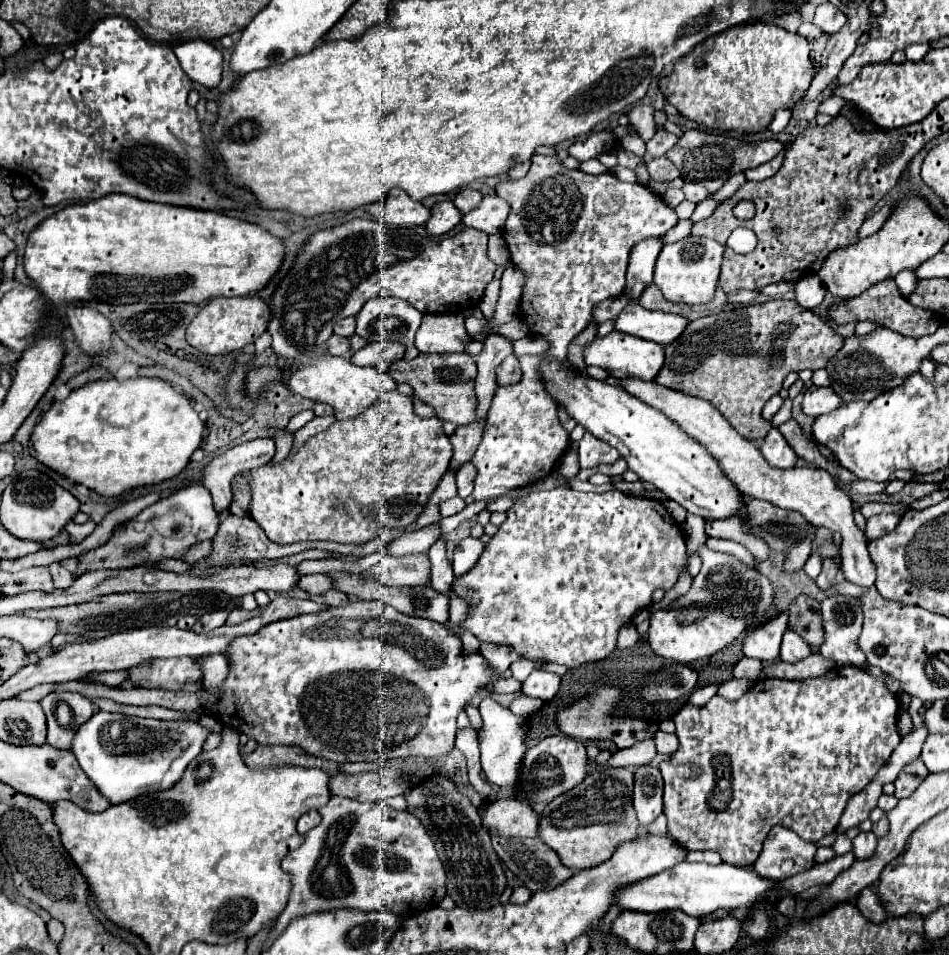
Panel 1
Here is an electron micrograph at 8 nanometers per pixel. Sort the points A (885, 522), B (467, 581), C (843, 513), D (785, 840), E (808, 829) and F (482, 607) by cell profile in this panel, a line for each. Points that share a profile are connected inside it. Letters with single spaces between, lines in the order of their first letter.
A
B F
C
D
E

